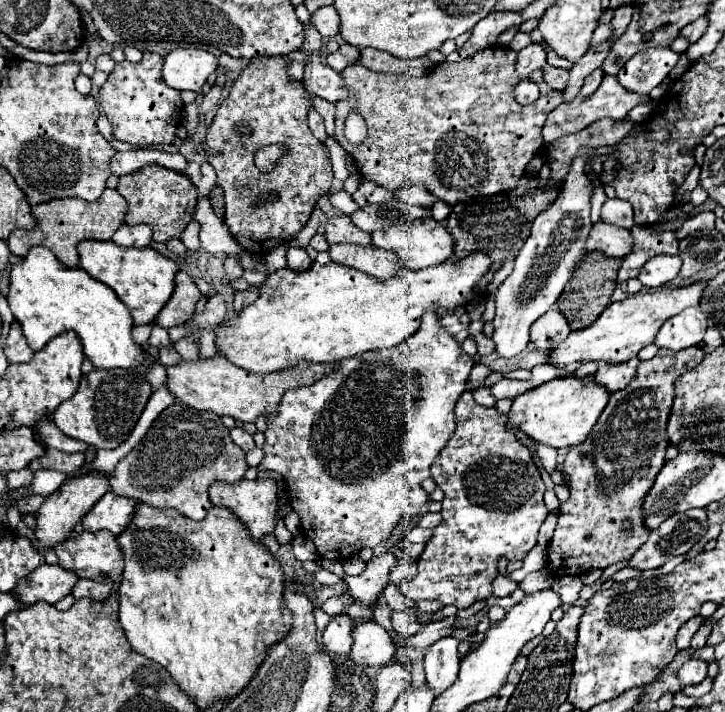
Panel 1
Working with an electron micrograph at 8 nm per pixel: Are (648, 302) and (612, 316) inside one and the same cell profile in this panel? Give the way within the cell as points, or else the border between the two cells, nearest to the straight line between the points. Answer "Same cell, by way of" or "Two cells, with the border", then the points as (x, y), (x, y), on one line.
Same cell, by way of (630, 309)

